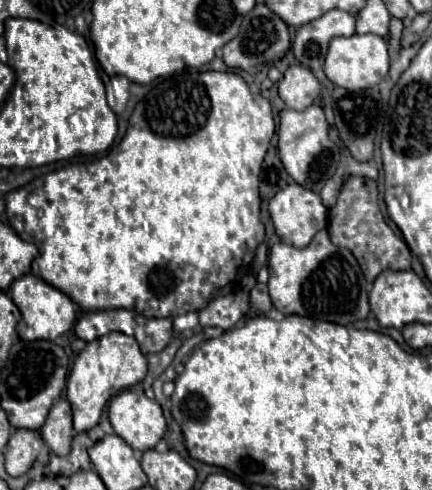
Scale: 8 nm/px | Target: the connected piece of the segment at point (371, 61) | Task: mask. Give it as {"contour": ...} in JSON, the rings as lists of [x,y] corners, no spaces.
{"contour":[[[353,34],[349,38],[333,38],[327,58],[325,58],[325,76],[341,88],[347,90],[365,90],[377,86],[389,72],[389,54],[387,42],[375,34]]]}

